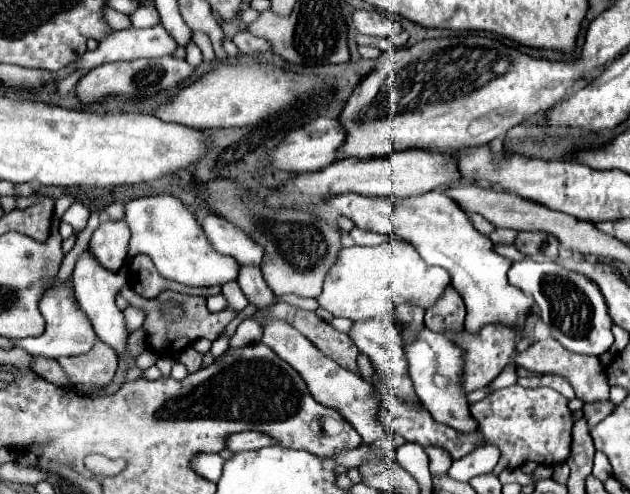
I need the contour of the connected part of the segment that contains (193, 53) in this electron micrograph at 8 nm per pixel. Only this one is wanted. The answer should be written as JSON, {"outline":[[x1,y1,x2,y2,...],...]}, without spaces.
{"outline":[[189,41,185,49,187,49,187,57,185,57,185,59,187,59,187,63,189,63,189,65,193,65,193,67,197,67,197,65,203,61,203,57,201,57,201,49,199,49,193,41]]}

